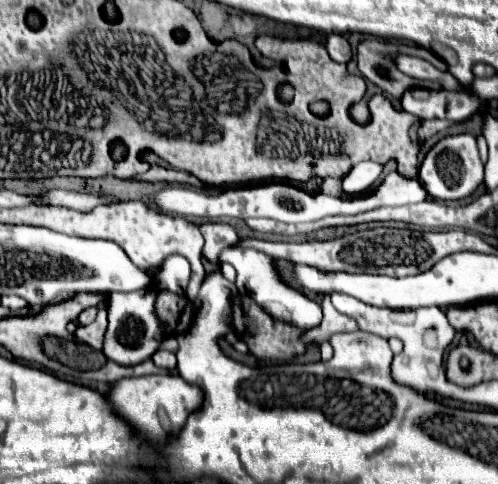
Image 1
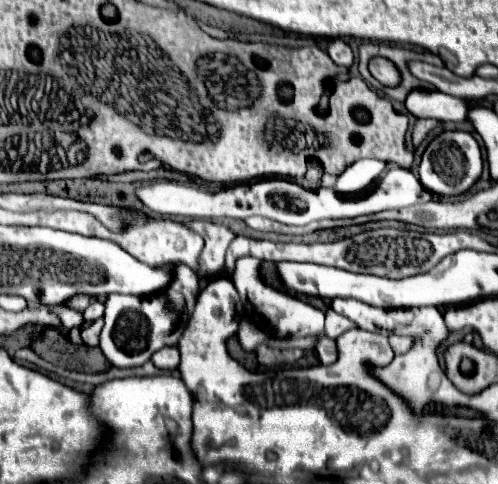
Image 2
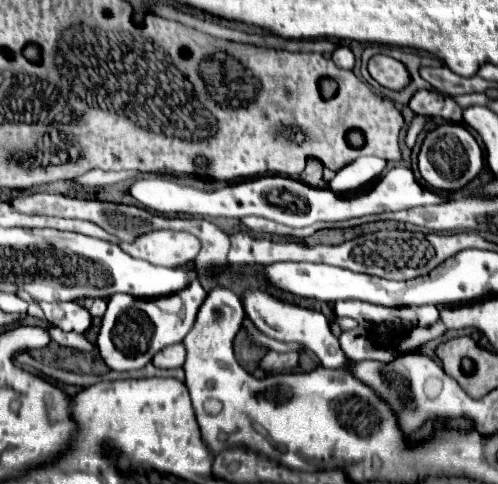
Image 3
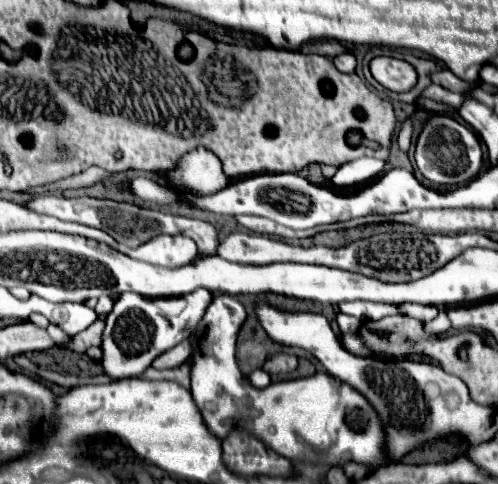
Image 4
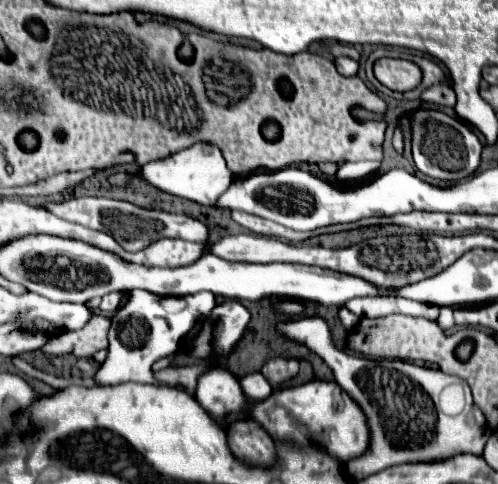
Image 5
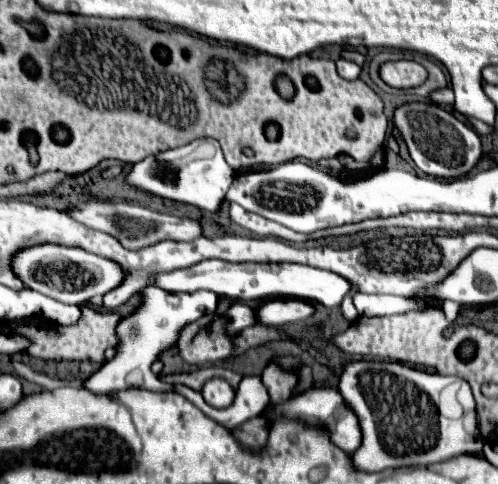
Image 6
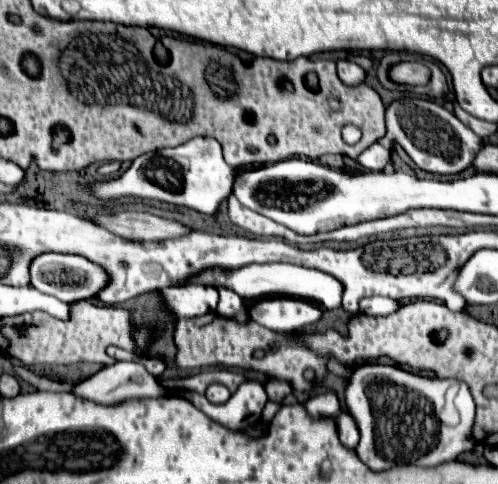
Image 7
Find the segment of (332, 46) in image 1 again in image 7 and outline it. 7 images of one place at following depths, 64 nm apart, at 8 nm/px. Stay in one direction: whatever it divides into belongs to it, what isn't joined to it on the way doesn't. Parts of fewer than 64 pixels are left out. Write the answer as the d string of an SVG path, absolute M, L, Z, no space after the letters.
M338 60L338 76L346 86L356 86L366 80L366 72L350 60Z

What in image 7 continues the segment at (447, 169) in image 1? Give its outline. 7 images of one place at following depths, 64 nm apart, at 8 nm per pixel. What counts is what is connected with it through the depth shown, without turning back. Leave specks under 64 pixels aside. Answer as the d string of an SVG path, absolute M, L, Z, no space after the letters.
M398 98L386 108L386 136L380 144L386 148L400 144L418 168L432 174L458 174L466 170L482 148L482 140L450 110L424 98Z

